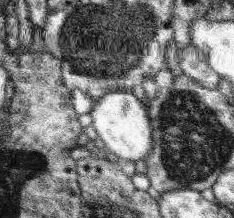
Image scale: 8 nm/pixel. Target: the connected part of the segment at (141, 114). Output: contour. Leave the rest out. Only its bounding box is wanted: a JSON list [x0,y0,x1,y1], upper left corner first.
[91,90,152,161]

